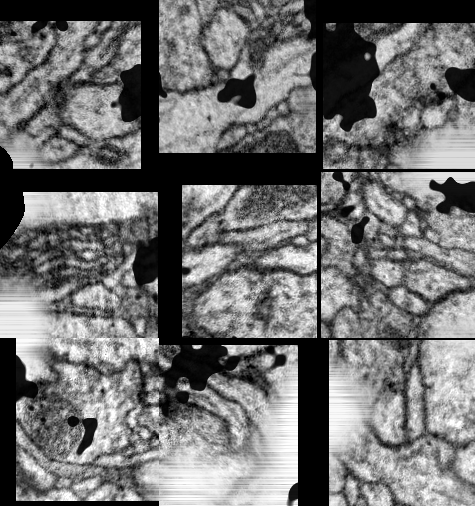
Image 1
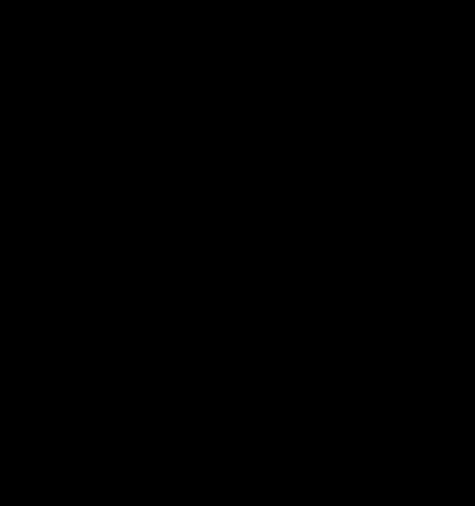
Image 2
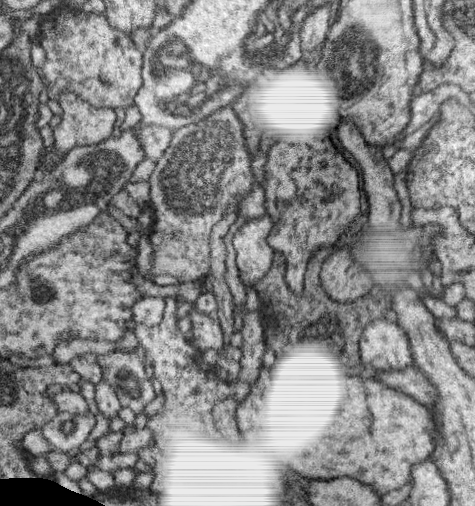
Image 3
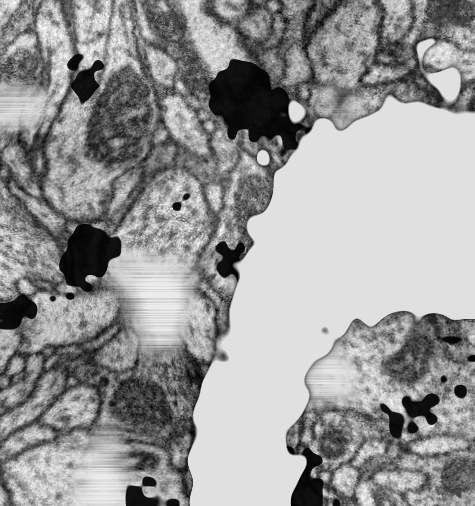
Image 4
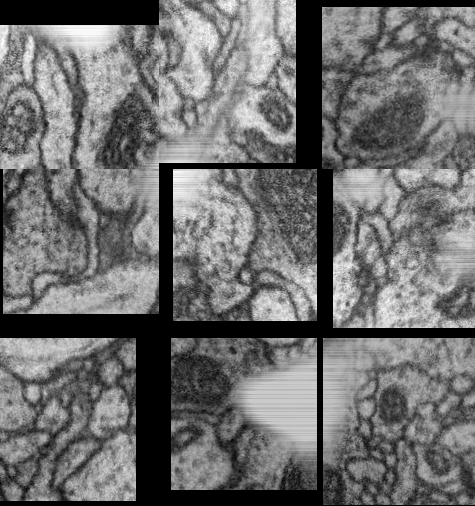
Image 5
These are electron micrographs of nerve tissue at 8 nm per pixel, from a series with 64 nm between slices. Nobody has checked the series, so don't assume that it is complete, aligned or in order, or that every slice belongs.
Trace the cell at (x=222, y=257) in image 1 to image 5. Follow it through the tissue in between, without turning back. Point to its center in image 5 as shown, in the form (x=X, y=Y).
(x=164, y=102)

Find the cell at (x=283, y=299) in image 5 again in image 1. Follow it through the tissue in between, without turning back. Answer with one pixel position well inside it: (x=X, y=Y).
(x=309, y=259)

